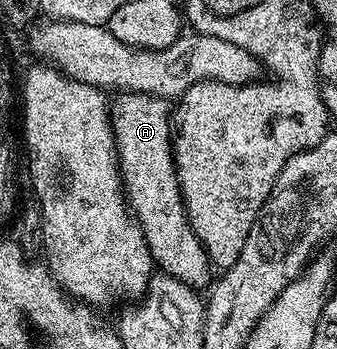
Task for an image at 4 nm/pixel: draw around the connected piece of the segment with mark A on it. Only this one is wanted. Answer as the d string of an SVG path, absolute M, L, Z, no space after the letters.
M130 93L120 94L119 97L110 108L115 153L119 156L119 175L123 179L127 205L151 250L152 264L162 274L171 275L186 287L206 288L213 279L213 264L195 236L187 210L183 207L183 194L175 172L173 115L168 100Z

